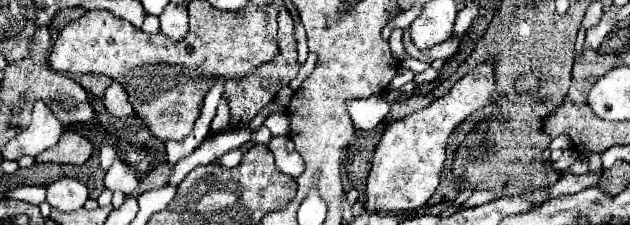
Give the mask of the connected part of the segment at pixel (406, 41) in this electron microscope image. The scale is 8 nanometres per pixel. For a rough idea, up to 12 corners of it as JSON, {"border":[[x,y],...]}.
{"border":[[403,29],[403,47],[407,55],[419,61],[433,61],[429,53],[413,45],[409,29]]}

